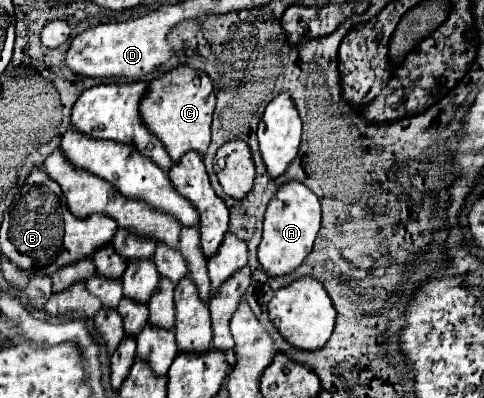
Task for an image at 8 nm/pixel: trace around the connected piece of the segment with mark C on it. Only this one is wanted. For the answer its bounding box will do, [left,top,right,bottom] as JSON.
[141,64,215,162]

